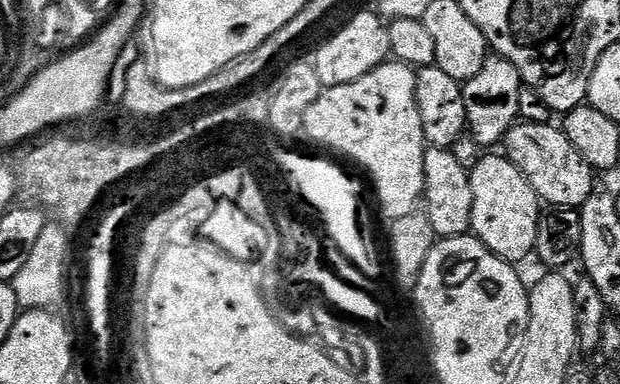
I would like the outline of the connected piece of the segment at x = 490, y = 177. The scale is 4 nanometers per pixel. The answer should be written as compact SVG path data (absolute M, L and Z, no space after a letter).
M494 153L483 154L470 172L472 231L492 254L505 259L507 263L518 265L521 264L521 259L526 259L529 255L531 258L535 254L540 200L532 185L528 185L524 173L516 169L512 160L502 153L490 154Z

